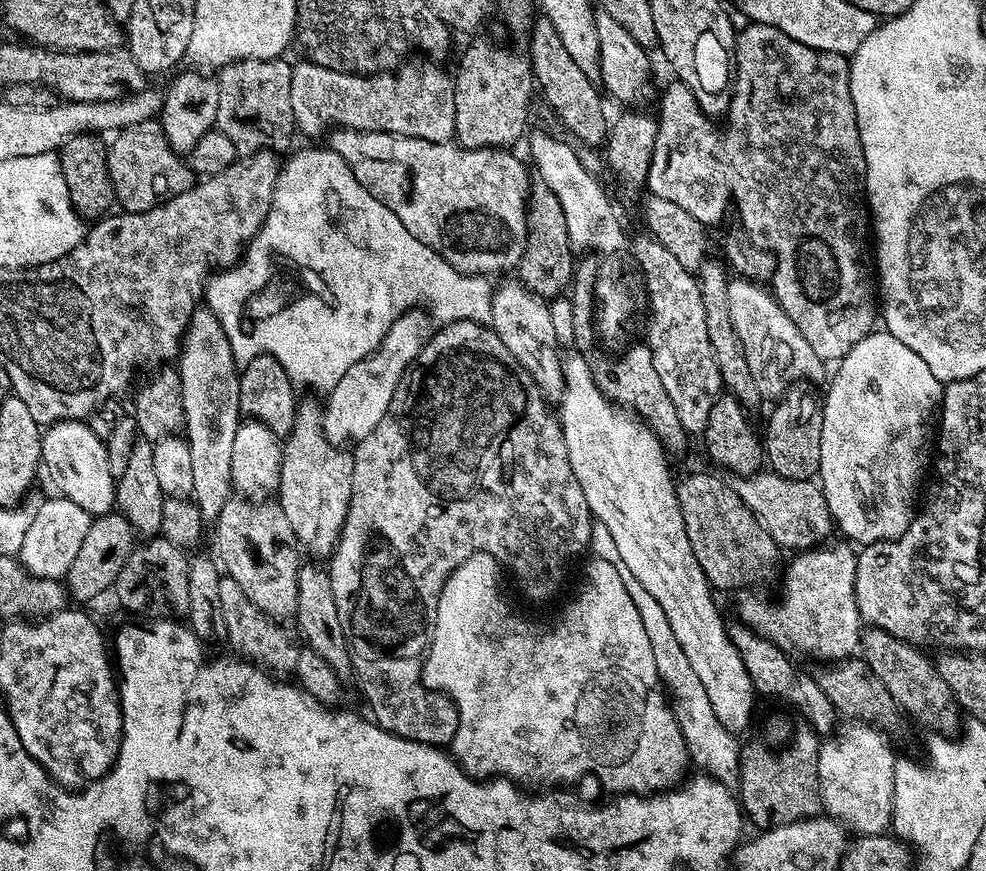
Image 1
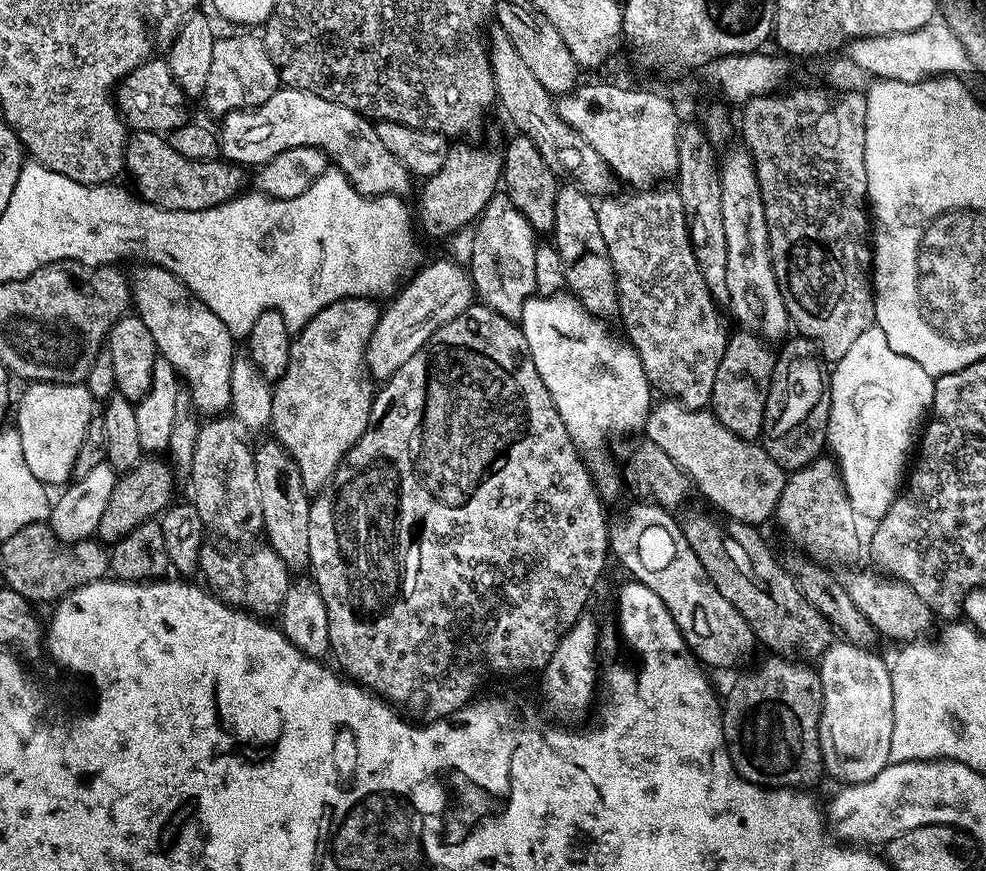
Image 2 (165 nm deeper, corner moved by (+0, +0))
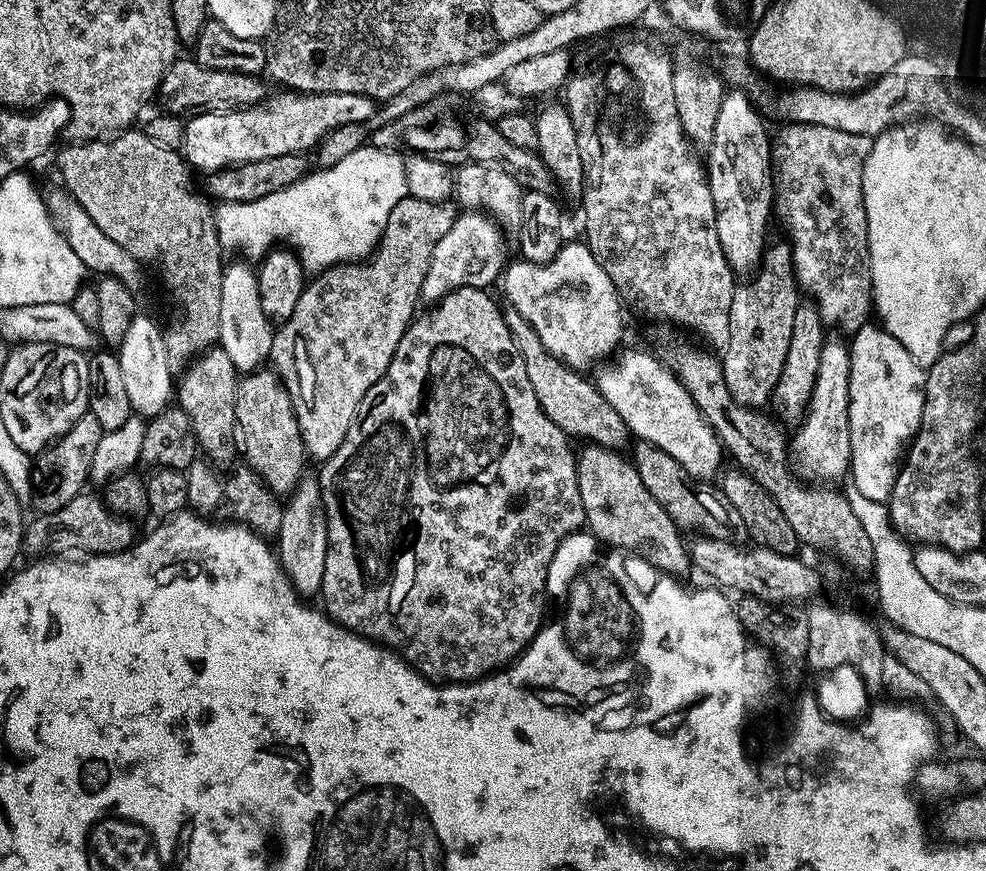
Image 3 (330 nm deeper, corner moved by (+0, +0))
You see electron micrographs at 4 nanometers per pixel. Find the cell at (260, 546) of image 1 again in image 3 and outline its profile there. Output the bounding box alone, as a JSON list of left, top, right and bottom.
[174,346,238,461]

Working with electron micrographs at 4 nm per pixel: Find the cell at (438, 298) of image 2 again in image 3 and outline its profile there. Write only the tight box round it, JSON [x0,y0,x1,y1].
[421,210,506,301]

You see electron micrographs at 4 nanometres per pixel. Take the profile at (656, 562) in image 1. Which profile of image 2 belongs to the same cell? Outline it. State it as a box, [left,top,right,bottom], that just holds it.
[518,294,654,502]

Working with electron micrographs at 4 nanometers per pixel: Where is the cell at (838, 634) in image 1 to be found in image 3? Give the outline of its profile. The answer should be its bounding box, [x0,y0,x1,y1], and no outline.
[790,335,852,482]

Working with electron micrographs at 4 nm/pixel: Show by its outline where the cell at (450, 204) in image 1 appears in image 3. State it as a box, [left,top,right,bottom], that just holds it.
[182,90,366,174]

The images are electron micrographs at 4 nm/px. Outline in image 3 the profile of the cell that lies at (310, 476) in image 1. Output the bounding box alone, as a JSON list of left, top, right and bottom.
[270,196,457,462]

